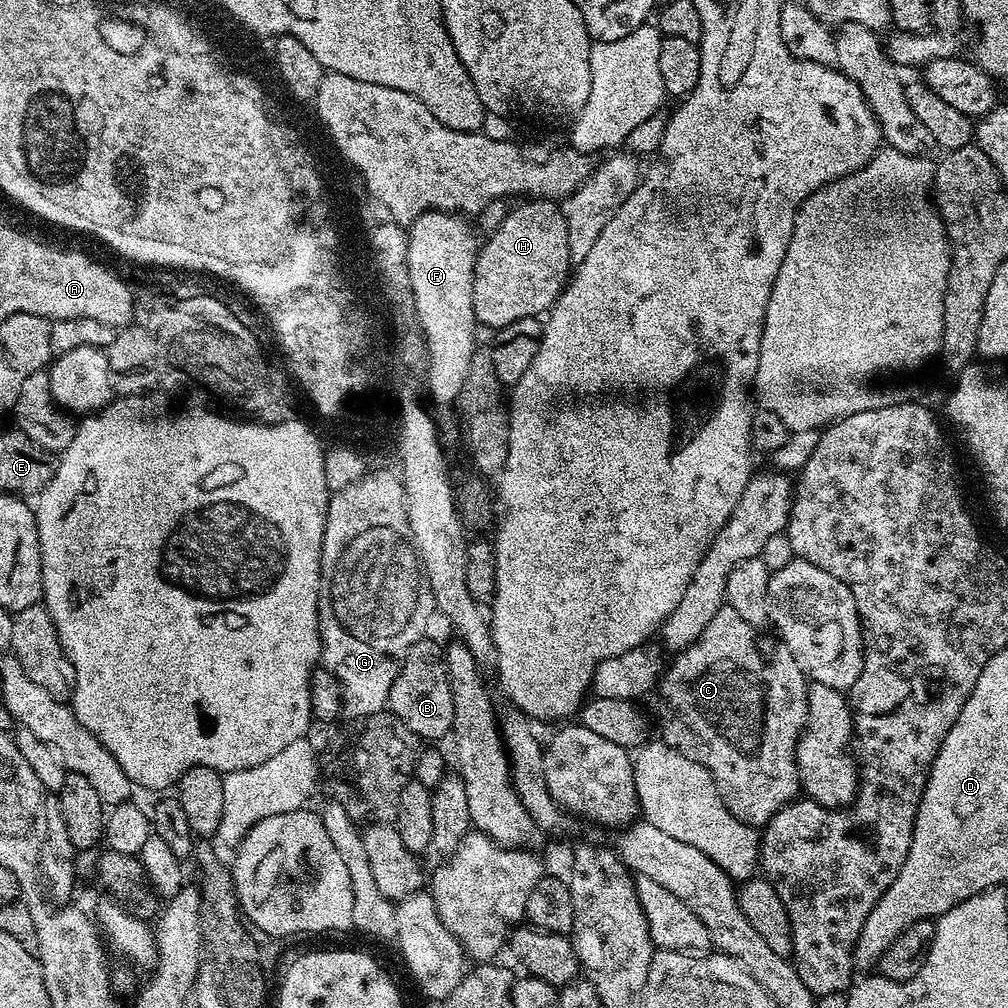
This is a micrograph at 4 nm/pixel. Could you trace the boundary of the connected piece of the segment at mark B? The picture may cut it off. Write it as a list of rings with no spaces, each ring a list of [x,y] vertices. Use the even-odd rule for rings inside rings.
[[[425,638],[414,642],[404,653],[402,670],[398,670],[398,678],[394,678],[394,686],[390,686],[390,698],[387,711],[406,726],[414,735],[424,742],[440,742],[449,735],[454,722],[454,698],[450,690],[450,678],[444,661],[443,643]]]

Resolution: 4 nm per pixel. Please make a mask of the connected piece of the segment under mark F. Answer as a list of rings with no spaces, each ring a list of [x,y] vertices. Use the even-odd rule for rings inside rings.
[[[423,212],[406,228],[408,249],[402,254],[402,260],[409,266],[409,288],[413,291],[414,309],[417,311],[418,322],[428,351],[426,382],[428,378],[428,396],[432,399],[431,407],[436,416],[445,411],[448,401],[456,395],[457,388],[460,388],[460,381],[464,379],[465,369],[470,365],[471,356],[478,348],[476,343],[478,325],[472,305],[472,282],[478,240],[472,237],[467,223],[469,224],[467,219],[450,212]]]

